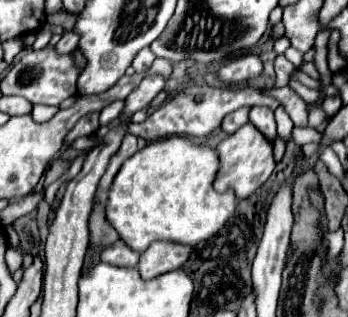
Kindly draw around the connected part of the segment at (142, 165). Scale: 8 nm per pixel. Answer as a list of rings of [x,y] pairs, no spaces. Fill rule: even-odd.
[[[184,137],[148,143],[128,157],[116,173],[108,201],[106,219],[116,227],[120,239],[132,251],[146,251],[152,241],[196,245],[216,235],[236,211],[232,191],[216,193],[212,179],[218,167],[216,149],[194,145]]]

